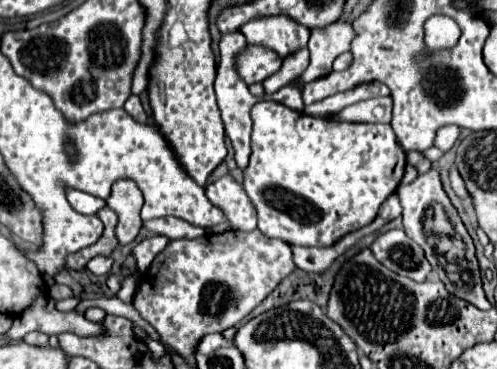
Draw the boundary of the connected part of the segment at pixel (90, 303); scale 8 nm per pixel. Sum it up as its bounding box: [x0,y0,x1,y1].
[76,294,159,340]

